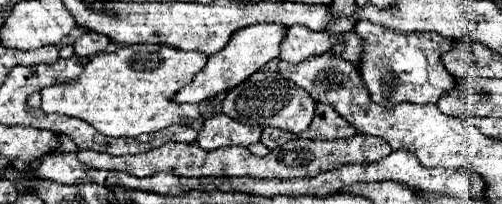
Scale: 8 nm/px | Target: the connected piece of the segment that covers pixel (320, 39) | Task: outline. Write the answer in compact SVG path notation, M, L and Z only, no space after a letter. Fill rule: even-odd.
M291 26L285 32L285 38L281 42L279 60L285 60L289 64L299 64L315 54L327 52L331 46L335 46L339 38L329 36L327 32L313 32L305 26Z

